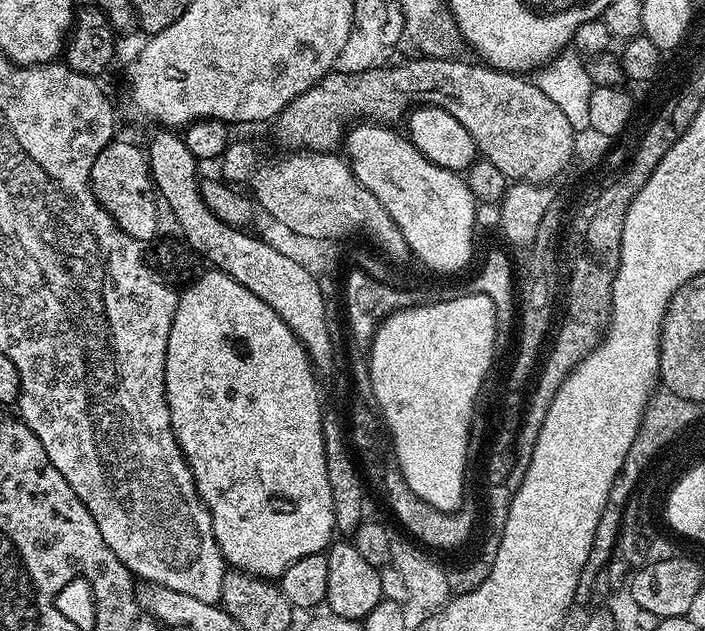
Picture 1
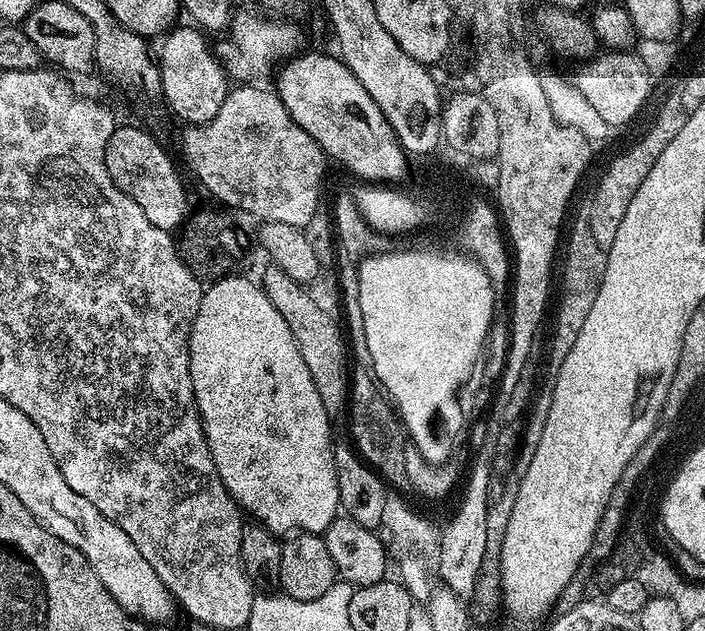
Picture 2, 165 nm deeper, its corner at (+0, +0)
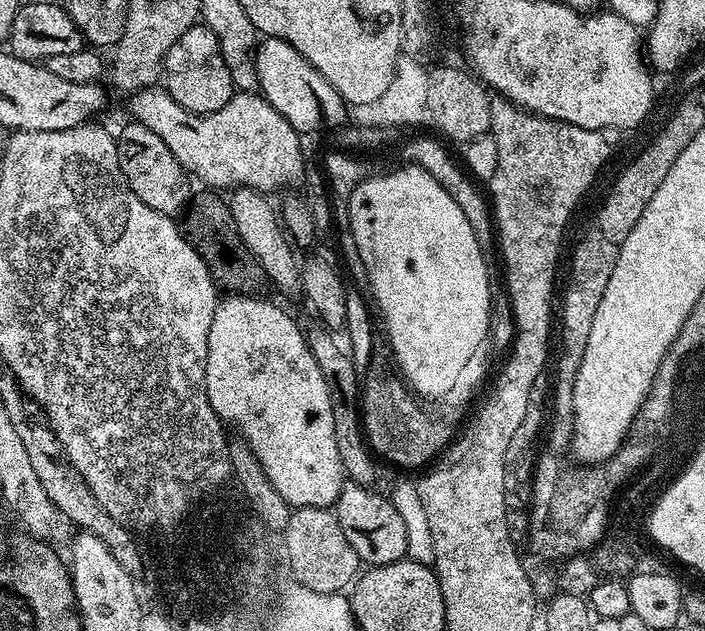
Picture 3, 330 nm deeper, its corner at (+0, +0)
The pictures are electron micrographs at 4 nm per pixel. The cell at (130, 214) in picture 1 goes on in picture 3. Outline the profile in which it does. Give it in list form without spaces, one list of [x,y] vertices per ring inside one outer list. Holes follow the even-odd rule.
[[[128,122],[128,125],[118,132],[116,145],[118,162],[130,190],[134,190],[134,194],[138,194],[138,198],[142,198],[146,206],[158,210],[163,216],[175,217],[190,199],[190,176],[178,162],[178,158],[170,154],[170,146],[166,146],[166,142],[162,142],[162,138],[154,134],[154,130],[146,130],[146,126],[135,122]]]

